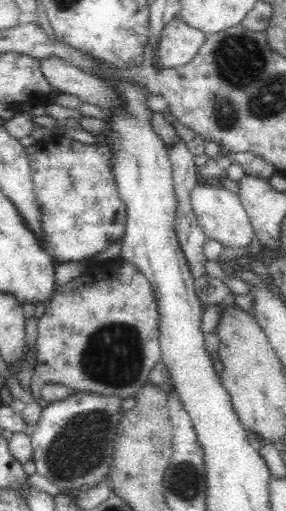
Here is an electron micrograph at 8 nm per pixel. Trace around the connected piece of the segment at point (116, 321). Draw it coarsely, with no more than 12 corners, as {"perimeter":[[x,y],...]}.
{"perimeter":[[149,280],[60,285],[38,320],[31,394],[127,398],[161,362]]}

